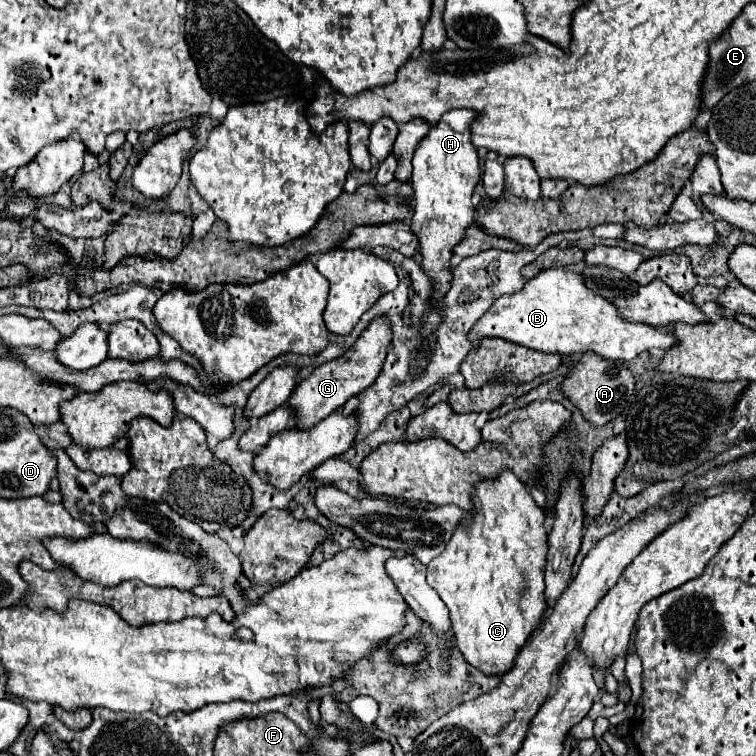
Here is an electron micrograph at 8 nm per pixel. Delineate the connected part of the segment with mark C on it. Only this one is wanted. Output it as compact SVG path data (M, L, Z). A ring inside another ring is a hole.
M503 469L497 479L485 479L473 487L471 519L459 525L443 553L431 559L427 565L427 583L449 609L455 645L465 661L487 675L501 675L513 667L515 655L539 627L547 607L543 597L543 571L547 557L547 531L543 527L545 513L511 469Z

